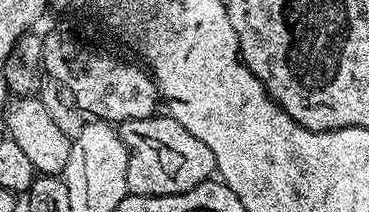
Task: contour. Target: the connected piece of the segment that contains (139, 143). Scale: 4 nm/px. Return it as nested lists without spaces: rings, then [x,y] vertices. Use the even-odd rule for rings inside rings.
[[[154,114],[138,120],[124,120],[119,125],[121,140],[129,152],[127,158],[127,186],[134,196],[174,196],[183,194],[195,186],[199,186],[210,179],[217,171],[215,154],[191,130],[184,128],[174,116],[168,114]]]

